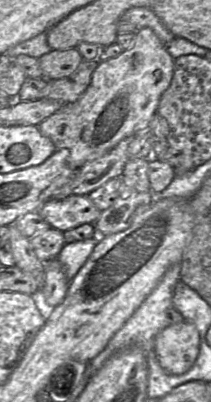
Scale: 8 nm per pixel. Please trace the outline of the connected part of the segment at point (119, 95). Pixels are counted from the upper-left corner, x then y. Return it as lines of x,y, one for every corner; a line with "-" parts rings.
151,28
137,30
133,45
118,56
99,61
91,81
82,96
71,103
65,103
54,114
38,125
40,132
49,138
56,150
66,149
69,153
69,165
78,170
86,162
95,160
127,137
149,129
150,121
157,111
160,98
169,87
174,69
174,60
168,53
165,44

